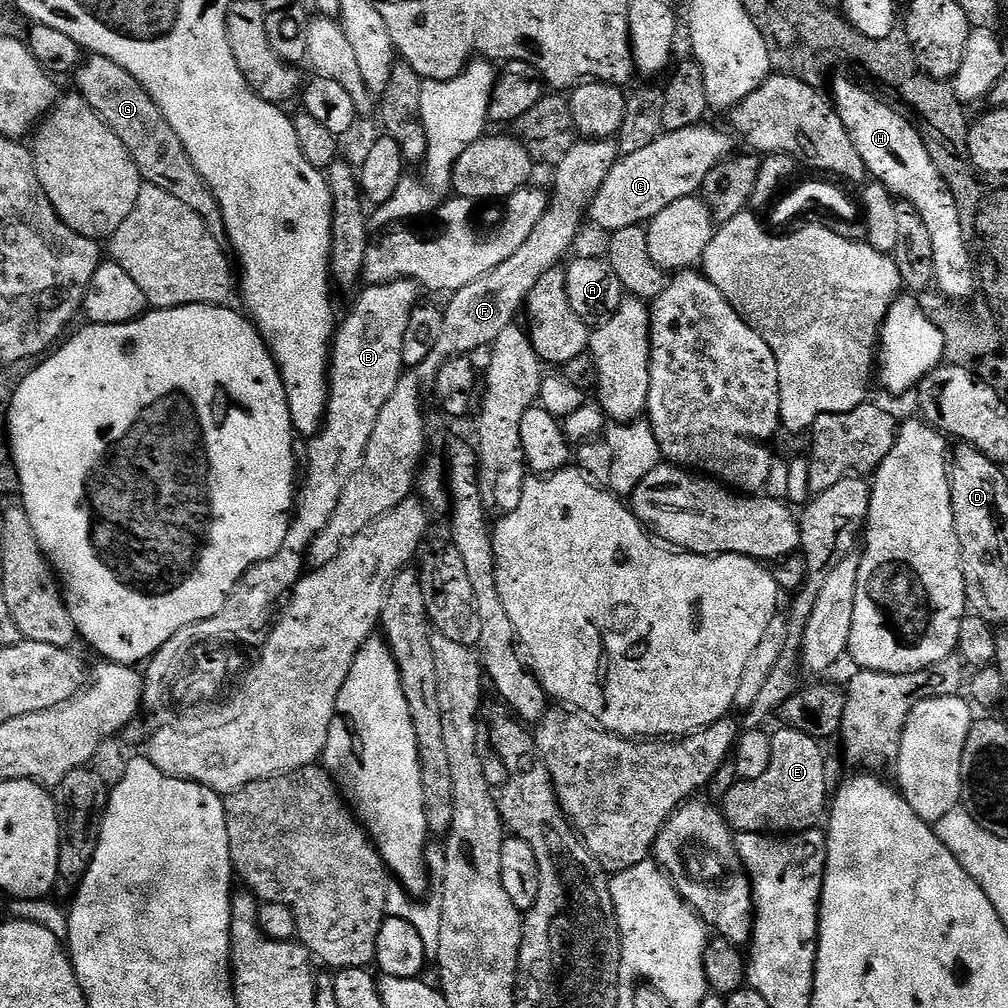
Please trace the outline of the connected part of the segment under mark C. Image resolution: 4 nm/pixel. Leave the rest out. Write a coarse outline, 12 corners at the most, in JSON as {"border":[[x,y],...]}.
{"border":[[701,122],[621,155],[592,200],[611,234],[697,195],[734,152]]}

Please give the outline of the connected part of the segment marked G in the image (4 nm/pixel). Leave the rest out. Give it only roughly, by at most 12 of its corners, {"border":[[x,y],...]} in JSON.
{"border":[[92,54],[75,91],[122,138],[141,181],[223,241],[182,138],[134,74]]}

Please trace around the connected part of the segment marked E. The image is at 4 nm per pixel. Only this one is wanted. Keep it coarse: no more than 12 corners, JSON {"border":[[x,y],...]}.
{"border":[[783,726],[722,798],[733,833],[795,834],[830,808],[821,741]]}

